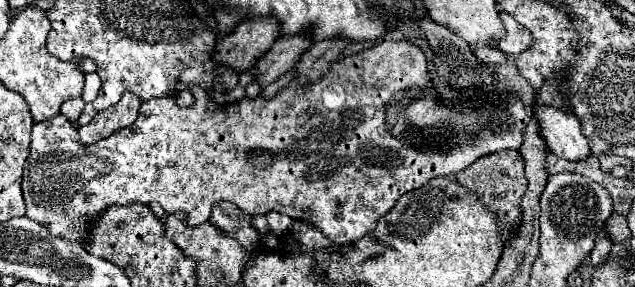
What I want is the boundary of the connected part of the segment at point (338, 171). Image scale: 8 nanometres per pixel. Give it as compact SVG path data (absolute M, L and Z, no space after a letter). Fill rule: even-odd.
M381 41L365 51L343 57L341 61L331 63L329 71L323 75L323 79L319 83L313 83L307 87L297 87L297 89L293 85L289 85L289 87L281 89L271 101L257 97L257 99L241 99L237 103L231 103L231 107L215 105L207 99L207 91L201 89L199 85L193 87L193 95L195 95L195 105L191 105L191 107L179 107L175 97L149 99L149 101L141 103L139 115L133 125L129 125L127 129L119 129L119 133L113 133L111 137L97 141L95 145L83 145L79 141L77 129L63 115L57 115L51 121L35 123L31 129L31 155L23 169L23 197L25 197L25 205L27 205L25 215L29 219L41 223L43 227L47 227L47 231L53 237L67 237L69 241L75 241L87 249L87 237L91 235L91 225L95 221L99 221L99 213L107 211L111 205L159 203L163 207L165 215L185 213L185 223L189 227L197 227L197 225L209 221L213 205L219 205L221 201L231 201L249 215L265 215L267 211L277 211L277 213L289 215L297 221L309 221L331 241L347 243L347 241L357 241L359 237L367 235L375 227L377 219L381 215L385 215L403 193L425 185L429 179L459 173L465 167L469 167L479 155L495 153L501 149L519 149L523 129L527 127L527 123L531 119L531 117L527 117L525 105L515 95L507 95L507 105L483 105L479 91L475 91L475 93L471 91L471 93L463 93L463 99L455 105L455 109L439 105L435 99L429 75L427 75L425 55L417 45L411 45L407 41ZM325 91L327 93L333 91L333 99L335 99L333 105L325 103L325 99L323 99Z

